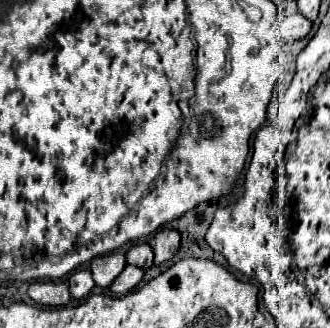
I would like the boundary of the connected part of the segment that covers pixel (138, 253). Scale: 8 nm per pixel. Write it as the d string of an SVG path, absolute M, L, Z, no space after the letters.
M149 244L133 246L133 248L129 248L129 252L125 256L127 256L127 264L135 264L143 270L153 266L153 250L149 248Z

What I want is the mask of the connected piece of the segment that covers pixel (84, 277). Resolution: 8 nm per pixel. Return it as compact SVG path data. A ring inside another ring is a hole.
M77 270L69 276L69 292L75 300L81 300L81 298L89 296L93 286L95 286L95 282L93 282L89 270Z

